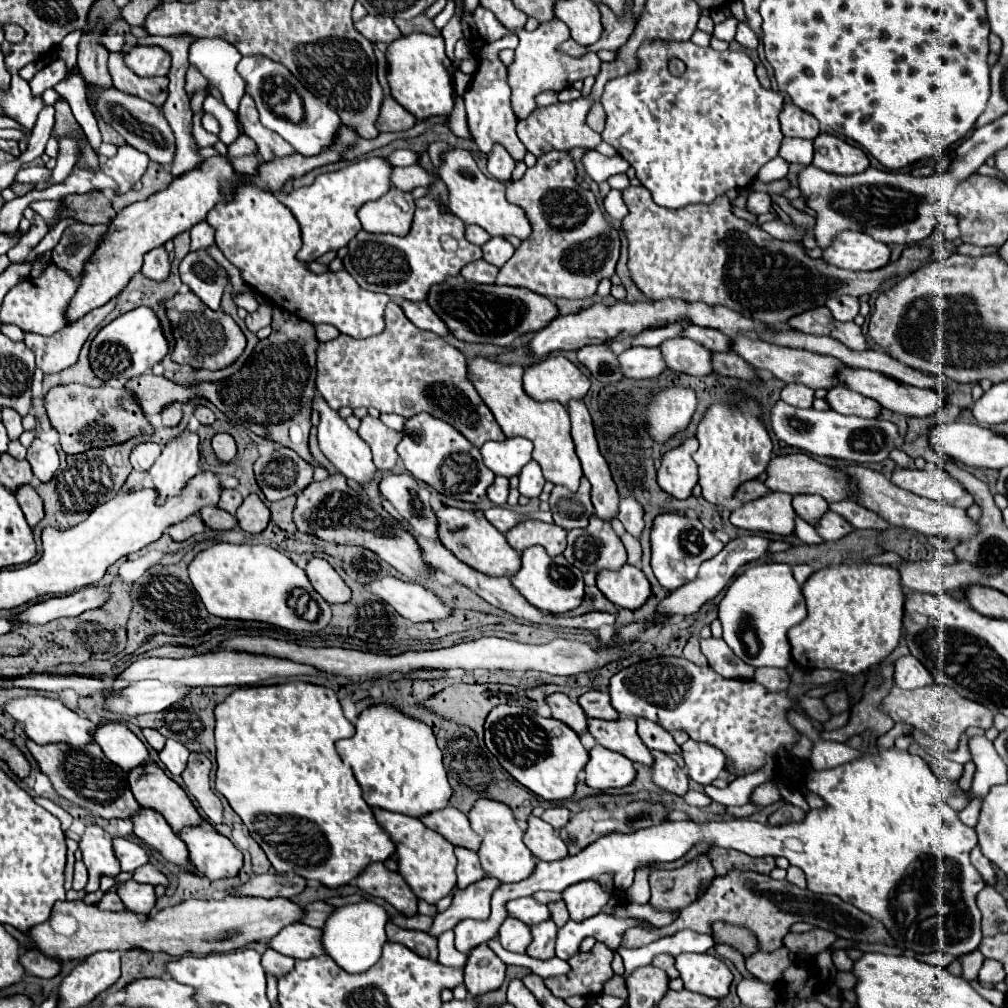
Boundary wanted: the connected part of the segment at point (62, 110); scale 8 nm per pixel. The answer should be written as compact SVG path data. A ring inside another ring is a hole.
M59 99L55 103L55 125L53 125L53 137L61 139L61 137L75 137L77 143L87 143L81 125L75 121L71 107L65 99Z

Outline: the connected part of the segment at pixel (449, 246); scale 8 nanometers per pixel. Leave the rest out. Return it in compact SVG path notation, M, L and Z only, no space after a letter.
M437 179L429 193L417 199L415 219L409 235L371 235L359 231L349 243L349 253L343 257L345 269L355 277L355 281L367 289L385 293L389 297L405 297L409 301L425 301L427 291L443 283L449 277L457 277L459 271L473 261L481 259L481 247L469 243L463 235L465 223L451 211L441 211L441 203L447 203L447 185Z

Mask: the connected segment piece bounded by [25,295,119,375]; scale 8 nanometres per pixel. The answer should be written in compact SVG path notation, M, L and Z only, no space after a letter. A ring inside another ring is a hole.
M113 297L103 307L97 307L95 311L89 311L81 319L69 323L63 327L63 331L57 331L51 337L41 337L35 333L25 333L25 345L31 347L31 351L37 357L37 369L41 369L45 375L61 373L63 369L71 367L79 359L79 351L83 343L87 341L89 333L107 317L107 313L117 305L117 297Z

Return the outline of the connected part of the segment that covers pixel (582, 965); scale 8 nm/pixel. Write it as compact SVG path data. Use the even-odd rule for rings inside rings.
M595 943L591 951L579 953L567 961L571 965L571 971L567 975L549 977L545 979L545 985L561 999L573 995L599 995L603 983L615 975L611 969L611 959L613 951L603 943Z

